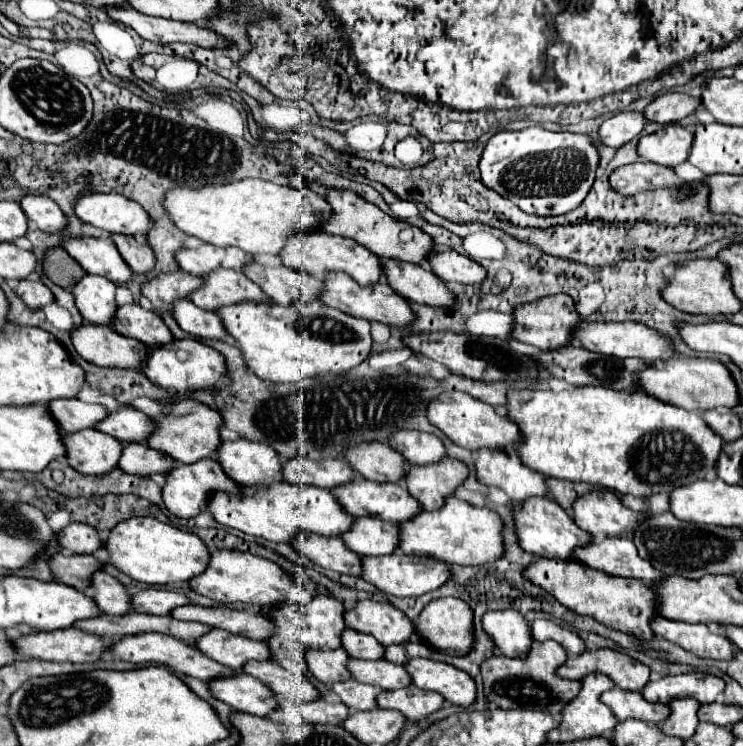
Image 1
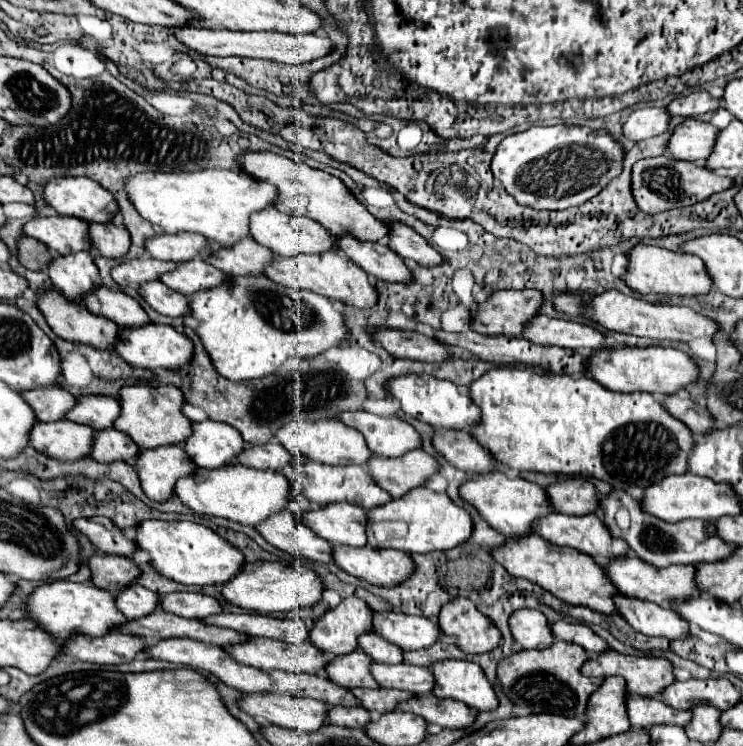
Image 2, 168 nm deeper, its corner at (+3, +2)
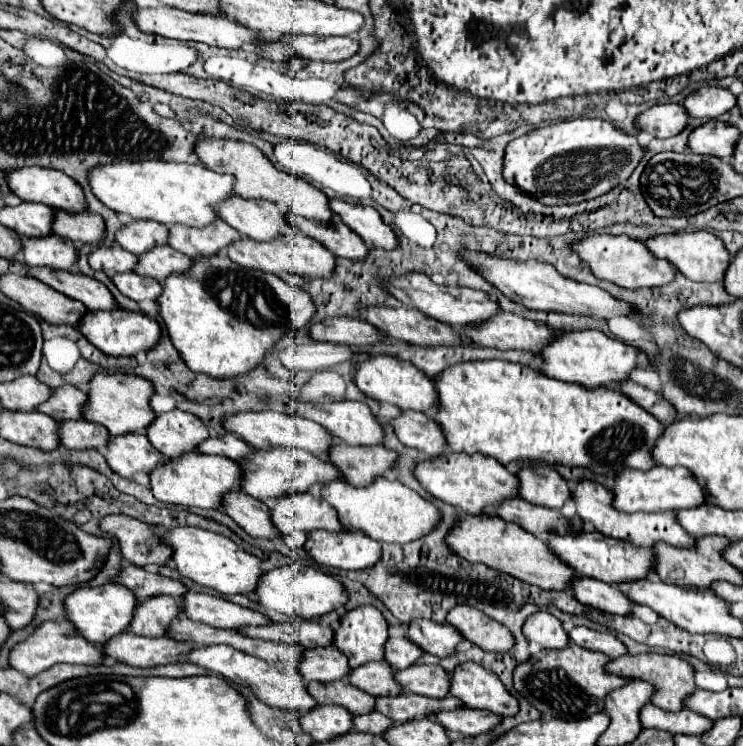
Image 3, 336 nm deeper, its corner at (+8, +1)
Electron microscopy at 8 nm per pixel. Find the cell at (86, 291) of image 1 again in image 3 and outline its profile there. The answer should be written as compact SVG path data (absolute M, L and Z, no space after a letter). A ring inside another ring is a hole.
M55 234L41 240L23 238L23 260L33 268L47 266L51 270L71 272L77 266L79 252L71 240L65 240Z

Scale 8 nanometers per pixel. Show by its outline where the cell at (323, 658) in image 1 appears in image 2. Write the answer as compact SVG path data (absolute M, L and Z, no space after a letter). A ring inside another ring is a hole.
M354 651L344 657L334 657L326 667L326 673L336 685L342 685L348 689L354 689L354 687L380 689L380 685L370 673L370 665L372 665L372 659L364 651Z

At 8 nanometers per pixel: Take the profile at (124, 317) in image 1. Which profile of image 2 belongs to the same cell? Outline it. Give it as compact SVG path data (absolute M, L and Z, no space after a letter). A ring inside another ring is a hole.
M102 285L98 287L98 291L94 291L94 295L86 295L84 305L92 313L114 321L118 327L140 327L148 323L148 315L138 305L138 301L134 301L120 289Z

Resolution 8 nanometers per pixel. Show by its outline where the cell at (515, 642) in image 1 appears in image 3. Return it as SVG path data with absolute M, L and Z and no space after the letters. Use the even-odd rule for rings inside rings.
M543 610L531 614L525 620L523 634L529 642L537 642L543 648L565 648L569 644L569 636L561 628L561 622Z

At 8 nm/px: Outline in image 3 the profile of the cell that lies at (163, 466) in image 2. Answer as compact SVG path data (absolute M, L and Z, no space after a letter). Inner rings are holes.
M129 434L129 436L115 436L107 444L105 458L113 472L123 478L133 478L137 472L151 474L167 460L157 448L149 442L145 434Z

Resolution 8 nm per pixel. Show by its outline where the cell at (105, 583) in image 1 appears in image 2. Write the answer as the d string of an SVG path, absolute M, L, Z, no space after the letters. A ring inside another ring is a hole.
M138 583L126 587L116 597L116 605L126 615L128 621L134 621L134 619L150 615L154 609L158 609L158 603L160 603L160 595L150 591L150 589L144 589Z

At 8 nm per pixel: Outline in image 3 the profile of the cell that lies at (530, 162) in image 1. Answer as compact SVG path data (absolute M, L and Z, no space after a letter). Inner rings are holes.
M575 118L511 140L505 148L503 178L545 206L563 206L597 198L623 184L641 156L637 138L617 130L611 122Z

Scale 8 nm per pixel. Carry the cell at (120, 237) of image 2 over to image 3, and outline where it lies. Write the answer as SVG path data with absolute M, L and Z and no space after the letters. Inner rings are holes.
M57 212L53 234L63 236L71 240L73 244L101 244L105 238L105 222L101 216L93 212L81 212L81 214L69 214L69 212Z

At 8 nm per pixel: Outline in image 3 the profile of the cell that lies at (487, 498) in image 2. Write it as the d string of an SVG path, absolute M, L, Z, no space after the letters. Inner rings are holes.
M449 452L447 456L419 464L415 468L415 476L431 496L453 504L469 516L497 516L497 508L505 500L519 496L517 474L511 474L503 464L489 460L487 456L461 456Z

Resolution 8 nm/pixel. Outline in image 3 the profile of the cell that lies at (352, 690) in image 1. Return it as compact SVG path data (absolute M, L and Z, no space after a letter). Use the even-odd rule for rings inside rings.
M403 692L401 696L377 696L375 698L375 710L391 718L393 722L407 722L413 718L427 718L433 716L439 710L455 710L463 706L461 700L453 696L445 698L427 698L419 694Z

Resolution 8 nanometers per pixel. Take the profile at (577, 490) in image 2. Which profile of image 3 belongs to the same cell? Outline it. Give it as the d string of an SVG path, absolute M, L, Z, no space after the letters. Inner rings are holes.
M551 466L523 468L517 476L521 478L521 498L531 504L559 510L571 498L571 486Z

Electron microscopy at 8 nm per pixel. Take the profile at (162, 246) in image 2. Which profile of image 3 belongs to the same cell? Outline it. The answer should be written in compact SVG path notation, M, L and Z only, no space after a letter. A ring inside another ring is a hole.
M135 220L125 224L121 232L117 232L117 242L121 248L143 256L145 252L153 250L155 246L169 244L169 228L159 222L149 220Z

